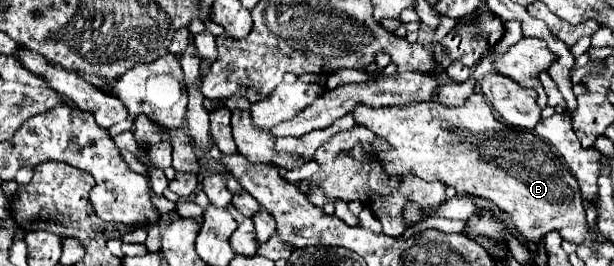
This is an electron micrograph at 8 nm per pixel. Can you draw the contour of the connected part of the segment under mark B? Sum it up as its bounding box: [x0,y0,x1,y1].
[337,95,589,243]

